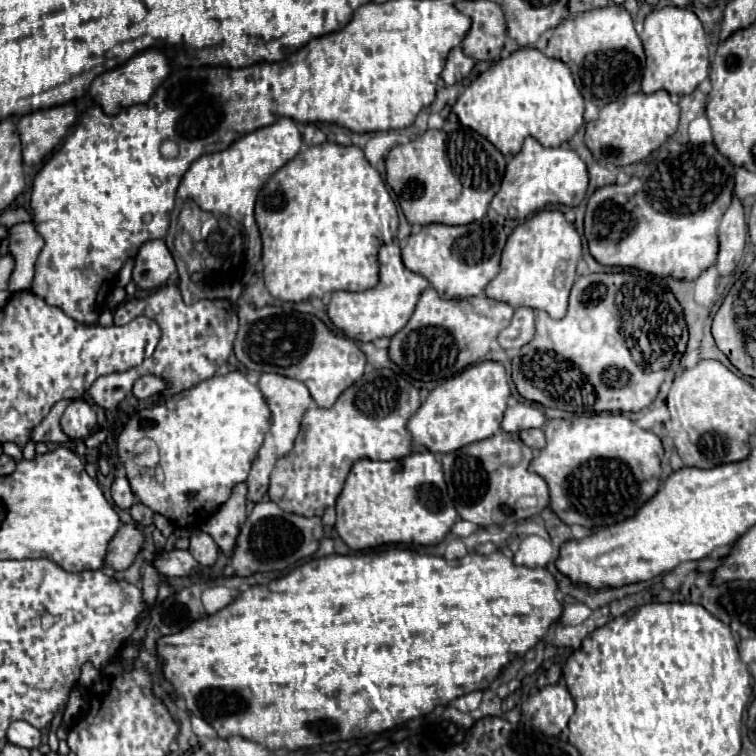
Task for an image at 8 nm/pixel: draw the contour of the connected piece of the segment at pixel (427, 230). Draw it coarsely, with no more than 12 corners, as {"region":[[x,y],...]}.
{"region":[[488,217],[430,223],[402,259],[448,295],[482,295],[506,233]]}

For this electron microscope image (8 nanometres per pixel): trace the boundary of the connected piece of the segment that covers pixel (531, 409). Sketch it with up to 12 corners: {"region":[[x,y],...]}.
{"region":[[536,405],[506,409],[502,429],[518,433],[542,427],[546,417]]}

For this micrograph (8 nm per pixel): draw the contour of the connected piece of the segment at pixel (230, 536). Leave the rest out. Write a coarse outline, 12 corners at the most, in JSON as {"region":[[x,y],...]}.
{"region":[[246,485],[208,521],[224,555],[232,555],[246,521]]}

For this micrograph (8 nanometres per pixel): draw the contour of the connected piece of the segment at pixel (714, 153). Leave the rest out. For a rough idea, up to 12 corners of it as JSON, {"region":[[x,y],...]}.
{"region":[[668,139],[604,185],[584,235],[602,265],[696,279],[718,257],[734,165]]}

